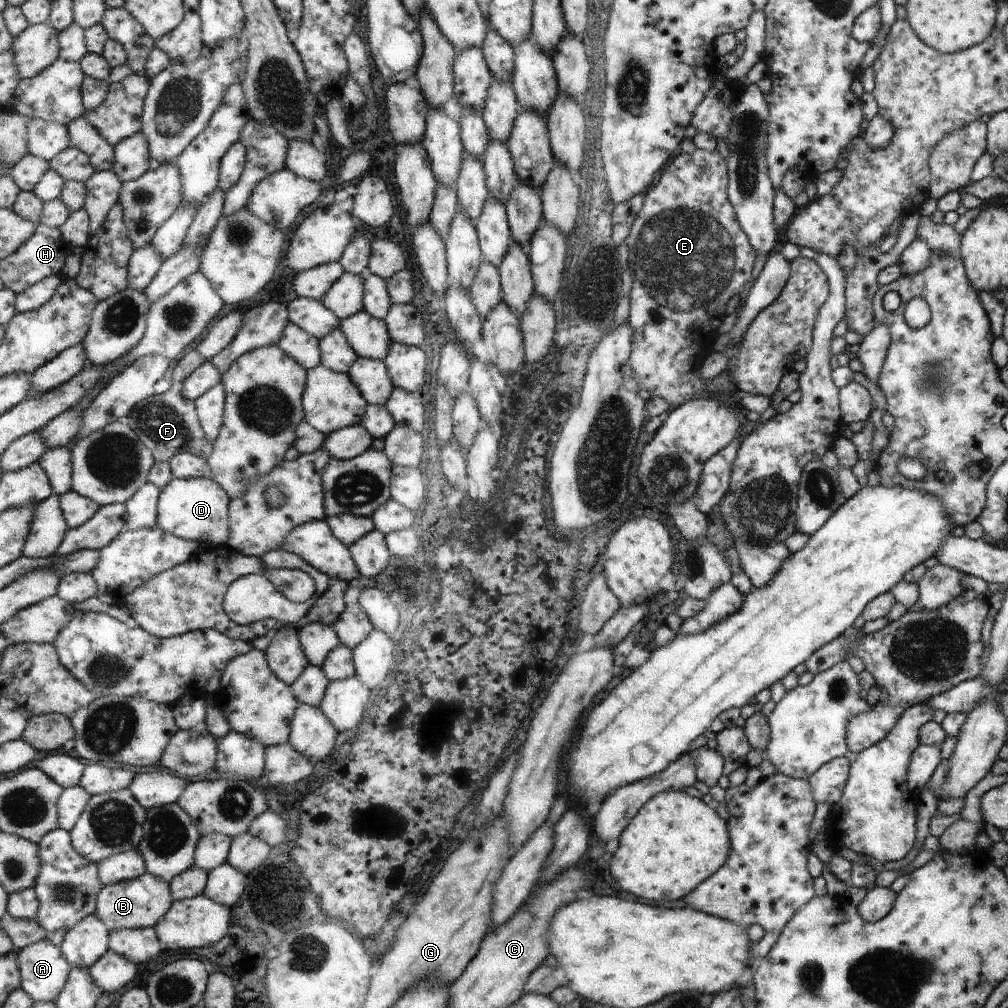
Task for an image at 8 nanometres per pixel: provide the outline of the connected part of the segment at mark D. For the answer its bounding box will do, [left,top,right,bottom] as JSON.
[159,476,232,545]

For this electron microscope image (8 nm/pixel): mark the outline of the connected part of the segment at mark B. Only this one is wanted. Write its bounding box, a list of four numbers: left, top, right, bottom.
[98,871,175,933]

